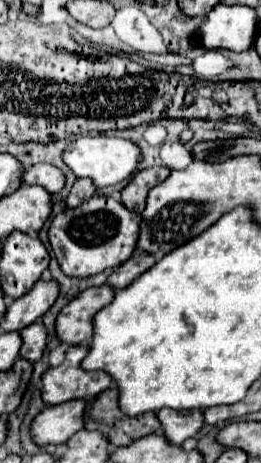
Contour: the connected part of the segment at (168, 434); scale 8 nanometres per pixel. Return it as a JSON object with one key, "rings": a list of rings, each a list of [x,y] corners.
{"rings":[[[158,411],[156,417],[164,429],[164,437],[172,445],[182,445],[204,425],[202,411]]]}

